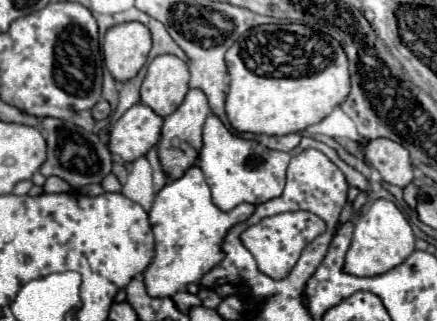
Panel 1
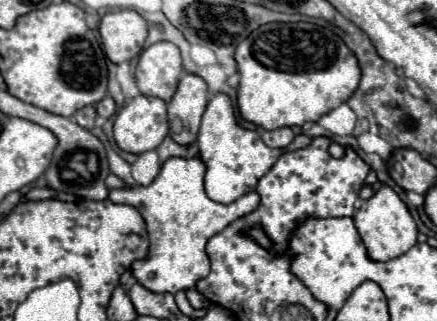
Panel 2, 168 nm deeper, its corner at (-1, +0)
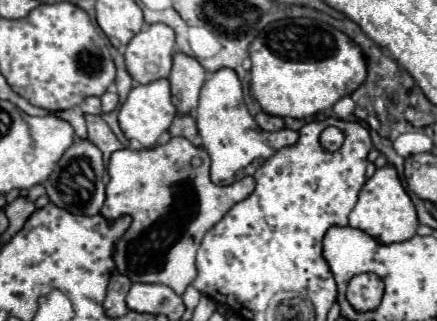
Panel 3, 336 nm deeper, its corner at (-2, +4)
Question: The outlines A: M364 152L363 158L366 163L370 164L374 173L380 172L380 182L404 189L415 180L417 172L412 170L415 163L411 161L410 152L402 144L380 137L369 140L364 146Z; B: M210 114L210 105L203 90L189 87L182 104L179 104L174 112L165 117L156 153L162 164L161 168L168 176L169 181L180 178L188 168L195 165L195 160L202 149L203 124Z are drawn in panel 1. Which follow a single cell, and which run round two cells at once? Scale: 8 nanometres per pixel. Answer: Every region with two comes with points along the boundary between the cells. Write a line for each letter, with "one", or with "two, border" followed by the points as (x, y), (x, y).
A: one
B: one

